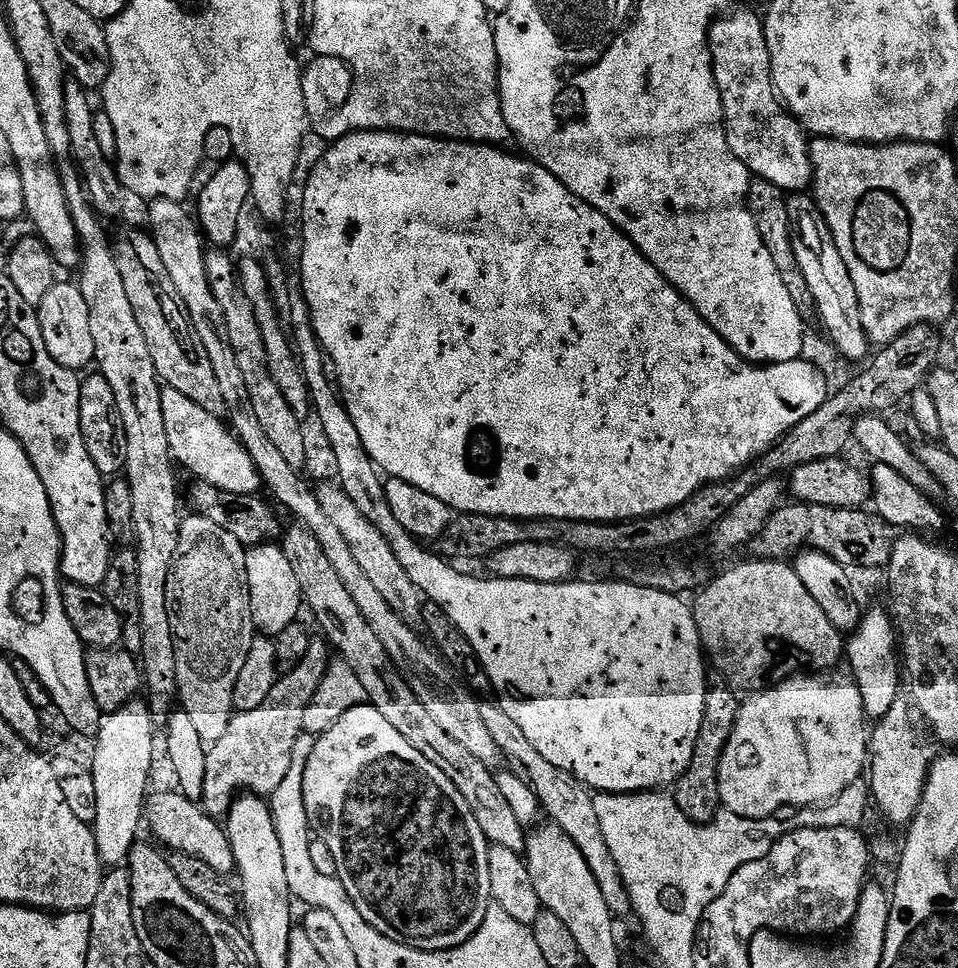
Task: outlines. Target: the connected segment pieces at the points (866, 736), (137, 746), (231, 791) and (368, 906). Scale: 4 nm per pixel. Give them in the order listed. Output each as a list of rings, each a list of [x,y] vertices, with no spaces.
[[[824,670],[819,674],[797,674],[789,679],[782,680],[778,684],[771,685],[767,689],[768,704],[747,704],[741,707],[734,730],[730,734],[730,742],[720,759],[718,770],[718,795],[720,803],[727,811],[738,814],[742,818],[751,820],[766,820],[780,814],[784,807],[799,810],[813,806],[823,806],[828,801],[838,798],[846,786],[850,786],[855,780],[865,775],[866,765],[870,760],[870,721],[864,713],[862,694],[858,690],[855,680],[851,675],[840,673],[840,670]]]
[[[131,700],[117,712],[107,713],[94,737],[96,749],[92,752],[92,760],[90,759],[94,790],[98,793],[98,818],[94,831],[98,842],[98,854],[106,866],[120,866],[127,861],[138,843],[136,835],[140,832],[140,824],[142,828],[146,820],[146,801],[150,795],[148,775],[151,774],[152,763],[156,760],[156,724],[152,721],[153,709],[149,705],[148,709],[142,700]]]
[[[313,638],[306,658],[294,666],[294,670],[283,673],[277,679],[270,698],[262,702],[255,710],[236,712],[226,734],[218,738],[207,749],[206,782],[204,783],[204,811],[217,818],[227,817],[232,809],[232,801],[238,794],[255,794],[265,798],[271,797],[278,786],[285,781],[290,771],[294,744],[301,739],[304,732],[306,710],[318,694],[318,686],[328,673],[330,648],[323,639]]]
[[[367,702],[359,704],[354,710],[346,710],[346,714],[342,714],[342,718],[338,718],[338,722],[330,726],[330,730],[319,733],[314,741],[314,750],[306,762],[305,770],[303,790],[306,812],[309,814],[311,827],[318,833],[319,839],[324,840],[326,846],[330,846],[330,854],[334,854],[338,862],[340,885],[345,895],[352,899],[354,906],[358,906],[358,914],[362,914],[362,918],[366,918],[366,922],[370,922],[370,926],[374,926],[378,934],[386,934],[386,938],[396,939],[398,943],[410,946],[417,952],[441,952],[447,948],[462,946],[462,942],[466,942],[475,934],[478,926],[482,926],[493,898],[490,890],[488,857],[490,845],[482,834],[482,826],[478,826],[478,818],[474,818],[458,786],[454,786],[452,779],[438,766],[434,766],[434,762],[426,758],[426,754],[410,746],[410,742],[406,742],[406,738],[402,738],[402,734],[398,734],[398,730],[394,730],[394,726],[386,722],[386,718],[382,718],[378,709]]]

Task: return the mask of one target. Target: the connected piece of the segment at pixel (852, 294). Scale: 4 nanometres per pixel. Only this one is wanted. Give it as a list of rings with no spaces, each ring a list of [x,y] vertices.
[[[792,194],[788,196],[788,217],[792,223],[794,258],[798,258],[802,278],[806,278],[806,286],[812,295],[812,304],[833,346],[848,360],[867,361],[870,341],[862,326],[858,294],[854,290],[850,270],[846,270],[846,262],[842,262],[842,254],[838,254],[838,246],[826,226],[824,215],[818,210],[811,195]]]

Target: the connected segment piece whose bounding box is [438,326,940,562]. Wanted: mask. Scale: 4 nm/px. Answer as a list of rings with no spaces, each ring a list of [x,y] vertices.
[[[932,326],[912,328],[908,332],[903,332],[898,338],[894,338],[894,342],[883,345],[877,351],[880,353],[877,354],[876,361],[874,361],[874,356],[871,363],[867,365],[869,368],[861,376],[854,377],[841,392],[833,391],[826,403],[818,406],[818,410],[814,410],[814,414],[810,414],[810,418],[802,418],[802,422],[798,422],[798,426],[791,428],[773,448],[762,453],[747,468],[740,469],[727,482],[709,484],[707,488],[700,488],[689,500],[682,502],[682,506],[672,508],[668,512],[659,512],[657,516],[643,516],[637,520],[615,520],[612,524],[586,522],[585,520],[511,520],[505,516],[456,514],[453,515],[451,522],[446,526],[444,533],[438,537],[439,555],[451,558],[456,562],[480,559],[480,561],[483,561],[498,550],[502,550],[502,546],[518,546],[518,542],[546,542],[547,544],[561,544],[562,547],[569,548],[577,554],[605,552],[608,556],[624,555],[624,558],[636,558],[639,552],[664,552],[667,548],[674,547],[675,544],[684,544],[687,540],[696,540],[703,532],[705,535],[713,524],[717,524],[735,504],[742,502],[742,498],[746,498],[746,494],[750,494],[750,490],[754,490],[754,486],[773,478],[783,477],[804,463],[839,457],[844,452],[842,451],[843,448],[848,443],[850,445],[853,443],[854,421],[857,418],[869,414],[888,414],[891,408],[898,407],[903,400],[905,403],[912,393],[927,381],[937,367],[938,361],[936,359],[940,356],[940,340],[936,337],[936,332],[937,329]]]

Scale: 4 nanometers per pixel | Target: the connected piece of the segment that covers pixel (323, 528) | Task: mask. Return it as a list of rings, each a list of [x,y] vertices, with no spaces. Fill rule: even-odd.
[[[170,200],[159,201],[155,205],[157,216],[152,228],[150,227],[150,235],[158,246],[158,254],[162,254],[162,262],[170,274],[170,282],[174,282],[174,290],[178,290],[178,298],[182,298],[190,314],[190,322],[206,349],[206,355],[210,358],[210,366],[214,366],[218,387],[222,390],[223,400],[226,401],[227,423],[250,454],[250,458],[254,458],[254,466],[260,474],[263,487],[272,491],[277,500],[275,503],[277,505],[280,503],[290,515],[297,516],[300,519],[297,521],[312,532],[314,538],[318,538],[318,546],[326,550],[326,558],[330,558],[338,578],[342,578],[342,584],[346,586],[346,590],[350,590],[354,602],[358,602],[362,616],[370,622],[382,646],[386,646],[386,654],[390,654],[394,666],[404,677],[410,690],[414,690],[418,702],[422,702],[422,706],[430,710],[438,726],[442,726],[442,730],[446,730],[446,734],[450,734],[454,742],[466,746],[466,750],[470,750],[474,758],[478,758],[488,768],[495,769],[500,764],[499,760],[502,760],[502,753],[498,742],[494,740],[485,709],[480,709],[480,704],[476,701],[479,699],[444,663],[443,656],[435,647],[423,635],[420,637],[416,633],[417,629],[403,620],[388,605],[386,598],[382,598],[382,594],[378,594],[378,589],[371,584],[370,578],[362,574],[362,566],[358,566],[346,538],[342,538],[342,533],[336,529],[334,521],[326,515],[326,510],[318,506],[315,487],[294,466],[290,466],[290,462],[286,462],[286,457],[263,432],[260,421],[254,414],[246,381],[242,379],[242,369],[238,367],[236,351],[230,346],[230,334],[226,330],[226,318],[222,314],[222,306],[218,306],[218,298],[214,298],[214,290],[210,290],[210,282],[206,278],[205,237],[200,231],[199,223],[193,217],[192,220],[188,217],[188,212],[182,205],[183,203]]]

